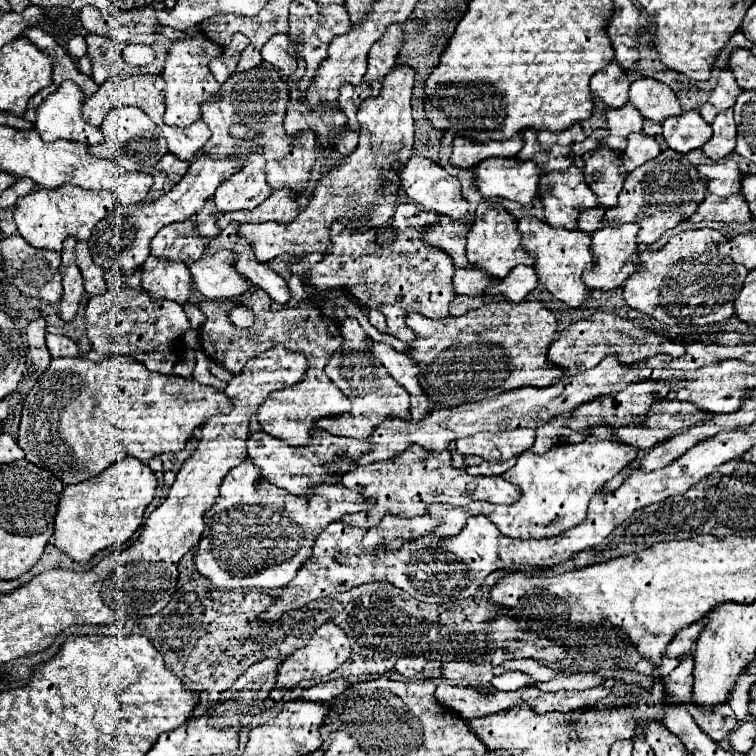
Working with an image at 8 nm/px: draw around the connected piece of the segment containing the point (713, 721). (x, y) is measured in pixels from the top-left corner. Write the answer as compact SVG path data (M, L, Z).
M688 703L686 709L690 711L698 727L702 727L702 731L716 743L724 741L730 735L730 731L734 731L734 727L738 725L728 703L716 705L716 707L696 707Z

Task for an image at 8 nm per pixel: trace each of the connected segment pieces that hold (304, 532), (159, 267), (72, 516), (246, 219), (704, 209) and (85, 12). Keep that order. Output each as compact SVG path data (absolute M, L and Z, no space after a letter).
M245 460L234 471L228 472L228 477L222 483L222 495L216 499L212 509L204 517L204 535L198 543L196 551L196 567L198 571L210 579L216 587L222 589L278 589L284 587L294 573L310 559L312 547L318 539L318 533L324 531L326 525L340 521L344 514L358 513L370 509L374 499L366 499L356 491L350 491L340 485L320 485L314 495L290 495L285 489L268 483L262 477L260 469Z
M148 257L142 269L142 289L154 299L188 303L192 295L192 279L186 263Z
M124 457L104 469L100 475L66 485L54 517L54 547L66 553L74 563L86 565L98 551L126 543L142 525L146 507L156 495L156 477L148 465L134 457Z
M288 189L274 191L264 203L260 203L254 211L236 211L226 213L216 221L218 229L226 229L230 223L290 223L298 215L298 199Z
M708 195L690 221L720 221L720 223L746 223L752 219L748 203L742 195L730 195L726 199Z
M84 7L80 11L80 21L86 31L102 35L102 31L108 31L108 21L94 9L94 7Z

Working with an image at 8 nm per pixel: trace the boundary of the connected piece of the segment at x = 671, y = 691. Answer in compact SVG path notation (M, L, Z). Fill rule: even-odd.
M686 657L668 677L662 677L662 685L666 687L668 703L688 703L690 701L692 681L694 681L692 667L694 667L692 657Z

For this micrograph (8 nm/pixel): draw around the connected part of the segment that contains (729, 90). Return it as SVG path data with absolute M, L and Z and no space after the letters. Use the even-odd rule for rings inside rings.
M722 69L720 71L720 77L718 77L718 85L716 89L712 91L710 99L706 105L700 107L700 115L706 123L712 123L714 117L724 111L724 109L730 109L734 107L736 103L736 97L742 93L742 89L738 87L736 79L734 79L734 73L730 69Z

